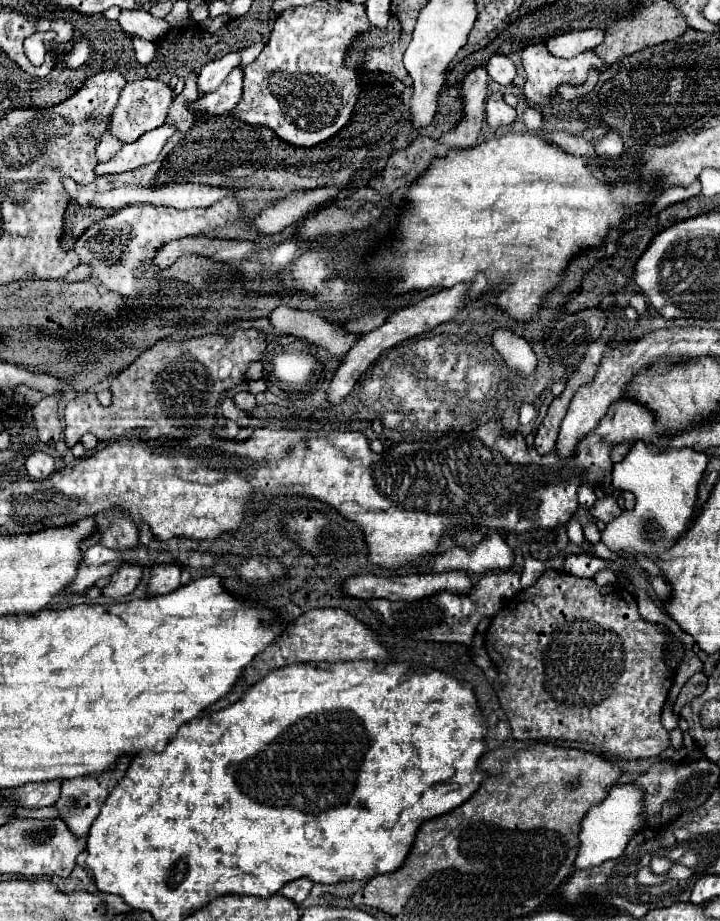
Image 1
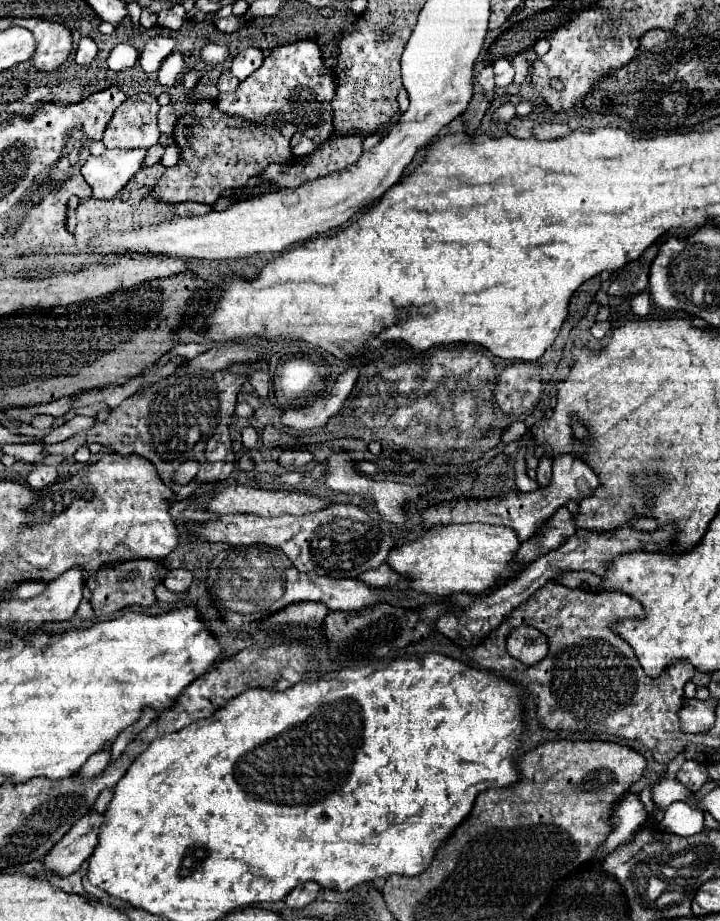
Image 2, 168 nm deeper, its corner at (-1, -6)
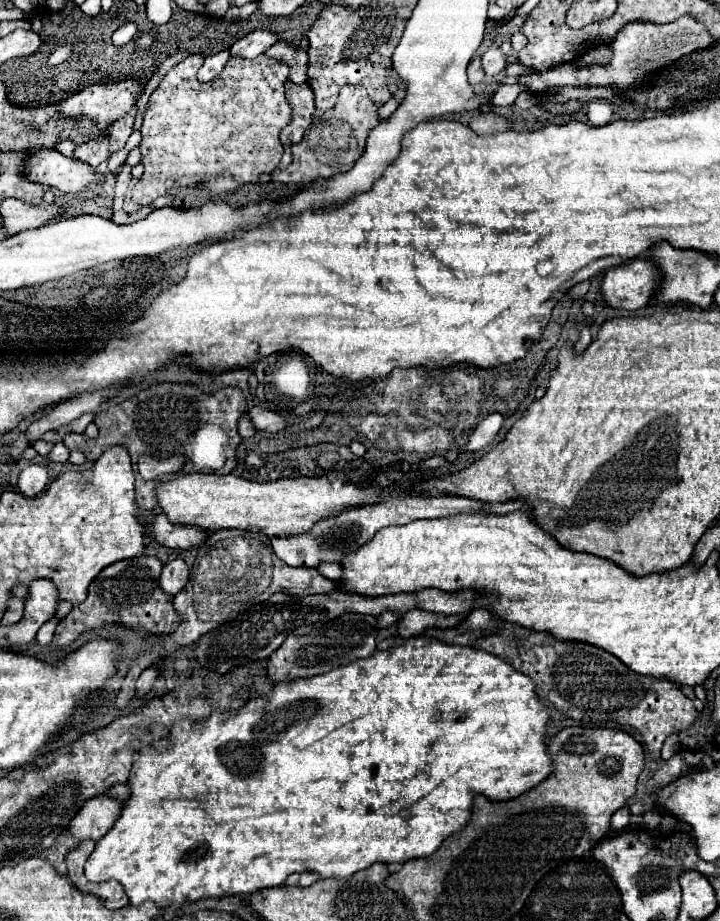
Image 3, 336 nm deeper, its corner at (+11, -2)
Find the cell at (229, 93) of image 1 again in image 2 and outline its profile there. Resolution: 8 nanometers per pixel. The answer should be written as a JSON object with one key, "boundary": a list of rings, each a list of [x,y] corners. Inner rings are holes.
{"boundary":[[[224,71],[224,73],[220,75],[220,81],[218,81],[218,91],[220,91],[220,93],[234,93],[234,91],[238,89],[238,85],[240,85],[240,81],[232,79],[232,75]]]}

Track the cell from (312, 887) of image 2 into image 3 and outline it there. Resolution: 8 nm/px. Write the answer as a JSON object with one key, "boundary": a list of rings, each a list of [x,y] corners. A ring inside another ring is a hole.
{"boundary":[[[294,873],[286,879],[286,883],[298,885],[298,887],[310,887],[318,879],[320,879],[320,875],[316,875],[316,873]]]}

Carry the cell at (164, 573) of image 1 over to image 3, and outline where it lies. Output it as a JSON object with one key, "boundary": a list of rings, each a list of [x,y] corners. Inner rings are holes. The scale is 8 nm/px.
{"boundary":[[[174,559],[164,565],[160,575],[160,585],[168,595],[180,593],[188,583],[188,565],[182,559]]]}

